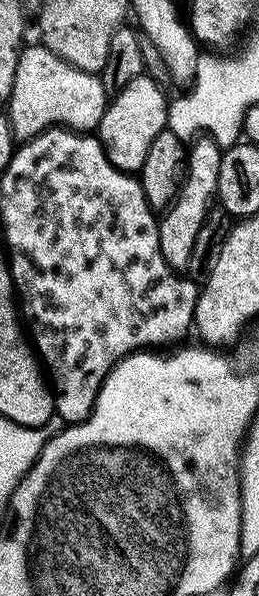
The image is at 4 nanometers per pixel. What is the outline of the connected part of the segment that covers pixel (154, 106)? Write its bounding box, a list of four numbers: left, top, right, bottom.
[99,76,170,175]

